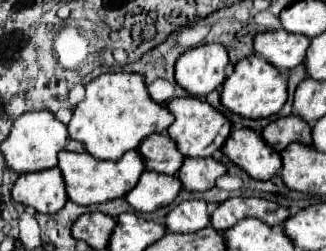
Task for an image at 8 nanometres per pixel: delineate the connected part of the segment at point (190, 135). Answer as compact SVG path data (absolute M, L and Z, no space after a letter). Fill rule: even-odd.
M192 96L190 98L174 98L168 102L168 110L176 118L174 124L168 128L168 136L176 142L178 152L184 154L186 158L188 156L194 156L194 158L212 156L216 150L222 148L224 140L230 134L230 128L232 128L230 120L200 98L192 98Z

